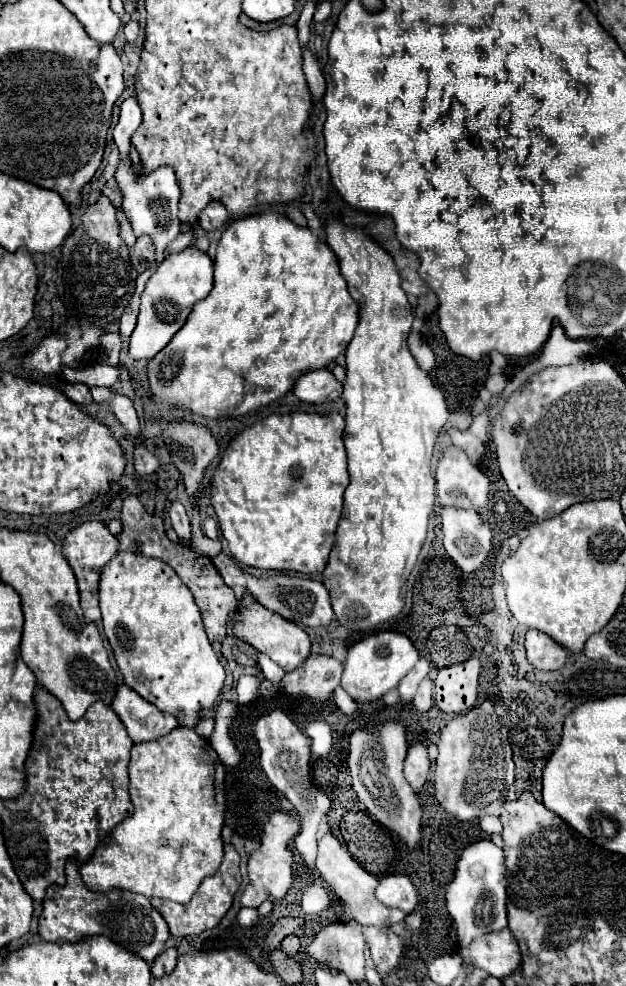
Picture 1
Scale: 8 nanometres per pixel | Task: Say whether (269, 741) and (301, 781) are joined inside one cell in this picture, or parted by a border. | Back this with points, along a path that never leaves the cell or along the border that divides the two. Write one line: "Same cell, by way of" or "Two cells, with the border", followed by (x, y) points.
Same cell, by way of (270, 752), (280, 762)

